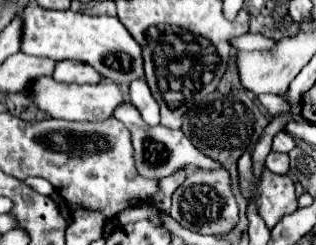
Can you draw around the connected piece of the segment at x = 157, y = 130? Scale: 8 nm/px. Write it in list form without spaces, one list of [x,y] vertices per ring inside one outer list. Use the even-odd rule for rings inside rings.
[[[129,100],[121,102],[121,104],[115,108],[113,116],[115,116],[117,120],[121,120],[121,122],[129,128],[129,132],[131,132],[131,136],[133,136],[133,148],[135,148],[137,170],[139,170],[141,176],[145,176],[145,178],[157,178],[157,180],[161,180],[161,178],[165,178],[165,176],[171,176],[173,172],[177,172],[177,170],[183,168],[183,166],[219,168],[219,164],[213,162],[211,158],[203,156],[203,154],[191,144],[191,140],[189,140],[181,130],[171,130],[171,128],[165,128],[165,126],[161,126],[161,124],[157,124],[157,126],[145,124],[145,120],[141,118],[141,112],[139,112]]]

